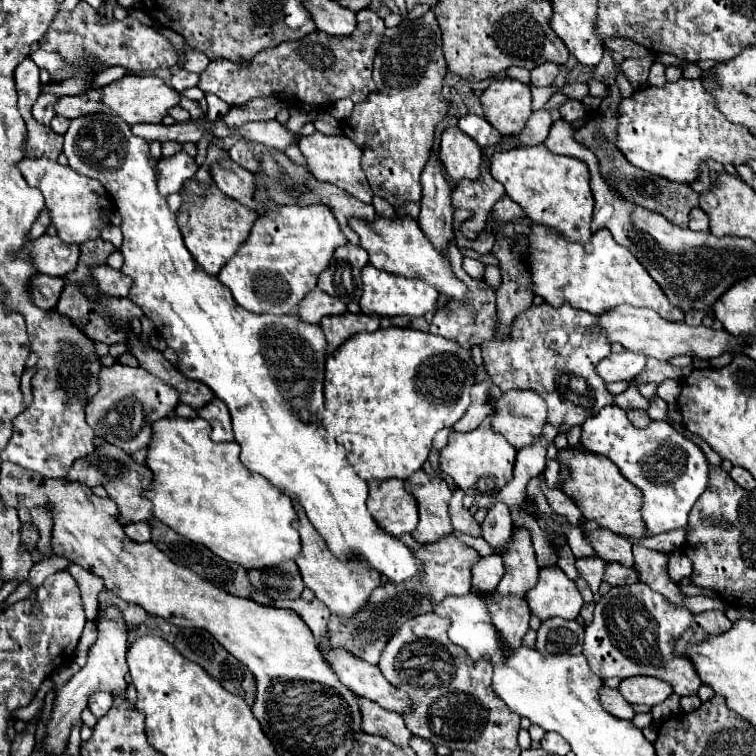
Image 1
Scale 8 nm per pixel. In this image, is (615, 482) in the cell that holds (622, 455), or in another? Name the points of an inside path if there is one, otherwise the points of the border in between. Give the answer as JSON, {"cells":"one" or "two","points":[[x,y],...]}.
{"cells":"two","points":[[583,450],[609,458],[617,466],[617,469],[620,470],[620,474],[640,490],[641,517],[644,520],[645,537]]}

